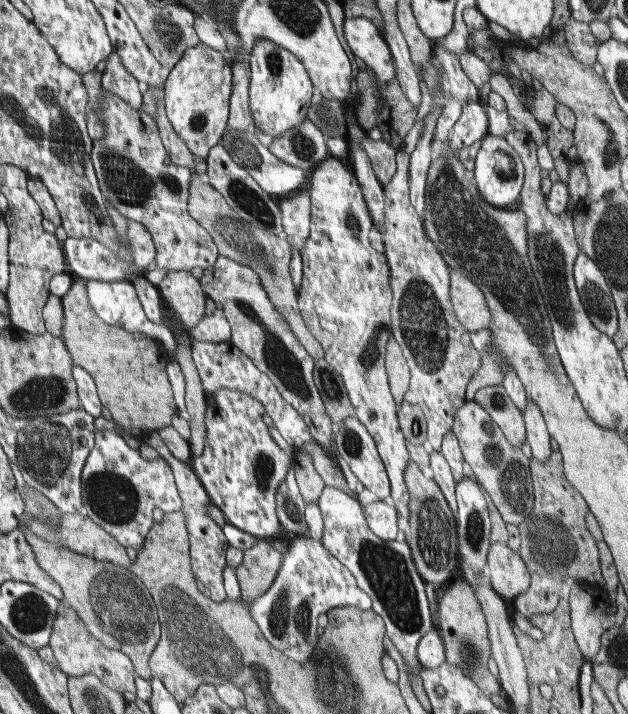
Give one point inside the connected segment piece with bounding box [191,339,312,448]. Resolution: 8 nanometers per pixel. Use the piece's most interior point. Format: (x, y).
(222, 365)

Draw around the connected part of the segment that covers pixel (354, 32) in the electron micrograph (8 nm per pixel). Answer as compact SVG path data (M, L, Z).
M366 17L345 18L343 31L347 47L355 54L357 61L364 62L371 68L381 87L396 79L392 52L373 21Z

